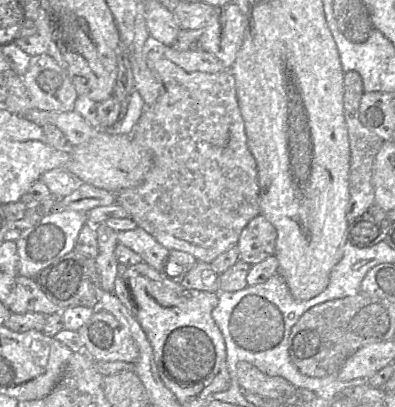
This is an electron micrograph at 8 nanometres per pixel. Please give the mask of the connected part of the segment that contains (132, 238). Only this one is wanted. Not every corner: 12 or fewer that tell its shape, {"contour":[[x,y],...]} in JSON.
{"contour":[[144,229],[116,239],[161,272],[170,250]]}

